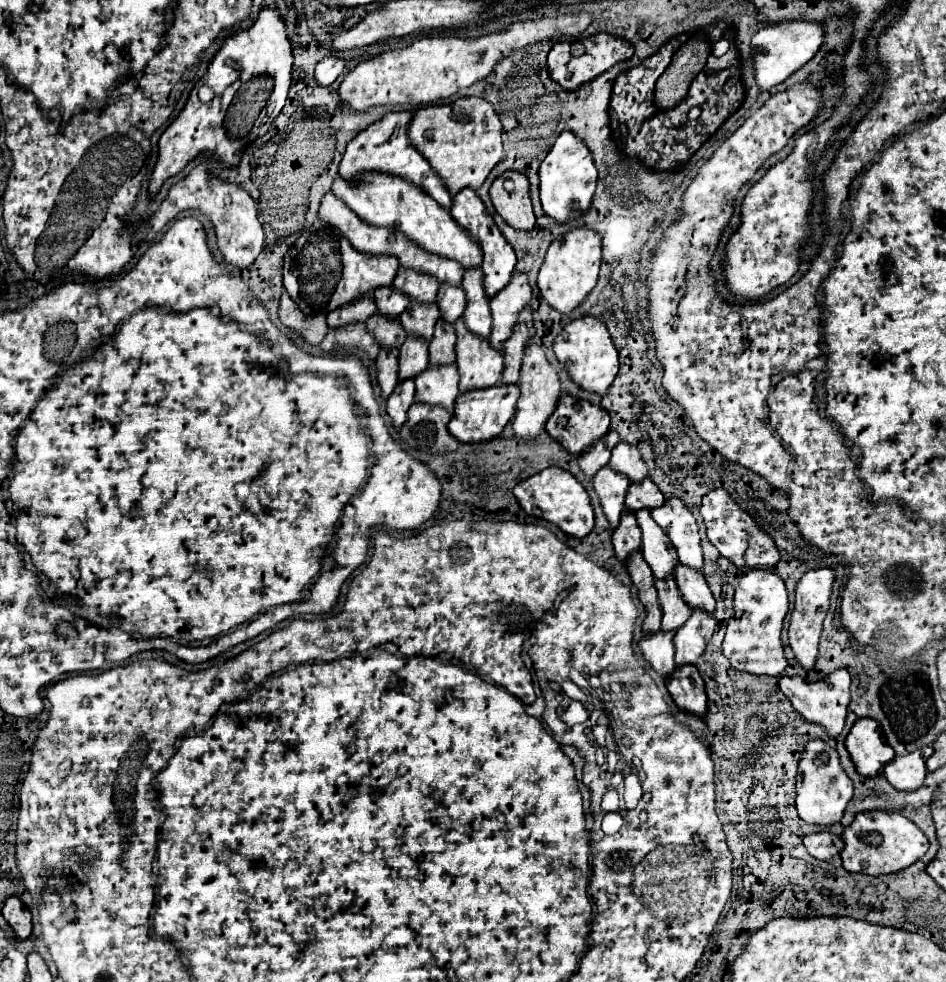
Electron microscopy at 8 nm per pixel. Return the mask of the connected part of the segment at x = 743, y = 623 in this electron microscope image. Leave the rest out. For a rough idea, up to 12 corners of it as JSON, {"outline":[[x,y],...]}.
{"outline":[[748,571],[722,643],[738,671],[778,677],[784,581]]}

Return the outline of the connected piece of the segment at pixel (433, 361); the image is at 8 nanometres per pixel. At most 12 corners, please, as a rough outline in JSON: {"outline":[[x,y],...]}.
{"outline":[[440,319],[430,341],[430,365],[456,361],[454,325]]}

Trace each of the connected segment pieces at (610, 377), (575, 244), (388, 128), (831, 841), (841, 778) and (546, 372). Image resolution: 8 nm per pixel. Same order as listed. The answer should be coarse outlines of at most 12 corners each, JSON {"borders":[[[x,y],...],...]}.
{"borders":[[[596,317],[568,323],[554,353],[570,379],[604,395],[618,351]],[[572,229],[550,245],[538,287],[570,313],[598,281],[600,235]],[[396,111],[348,143],[338,175],[388,173],[450,209],[446,185],[410,145],[412,111]],[[812,833],[804,847],[814,859],[842,867],[844,841],[834,833]],[[808,741],[796,777],[800,819],[844,817],[854,785],[838,753]],[[526,345],[512,427],[530,441],[560,401],[558,373]]]}

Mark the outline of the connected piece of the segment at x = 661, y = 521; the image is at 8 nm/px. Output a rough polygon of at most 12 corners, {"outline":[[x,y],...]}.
{"outline":[[668,497],[652,517],[668,533],[680,563],[702,569],[696,519]]}

